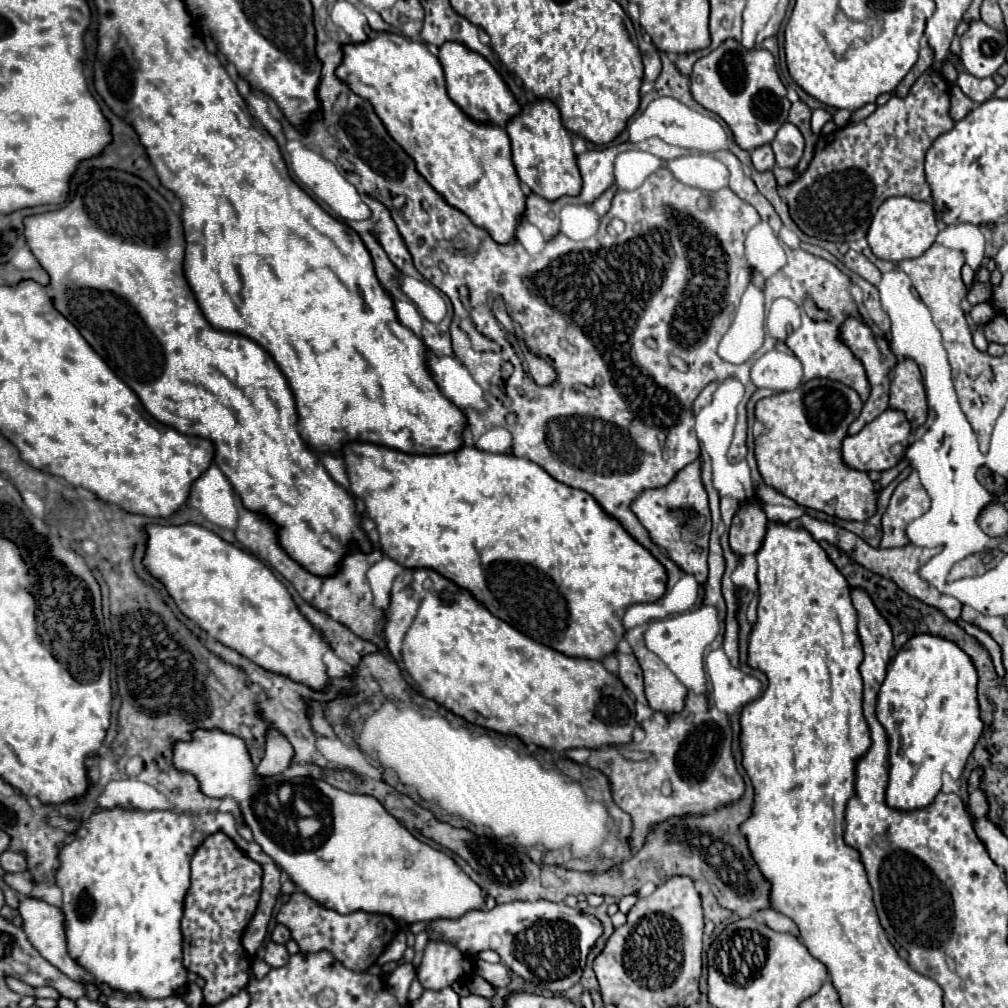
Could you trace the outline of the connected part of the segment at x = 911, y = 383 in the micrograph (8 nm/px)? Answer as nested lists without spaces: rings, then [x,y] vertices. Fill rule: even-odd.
[[[904,358],[892,368],[890,406],[902,410],[908,416],[912,430],[916,430],[926,422],[928,404],[924,382],[918,364],[912,358]]]

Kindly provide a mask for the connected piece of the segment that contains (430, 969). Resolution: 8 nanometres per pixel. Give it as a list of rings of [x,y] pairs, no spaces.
[[[428,942],[418,966],[418,980],[424,988],[442,990],[462,976],[470,974],[466,956],[446,942]]]

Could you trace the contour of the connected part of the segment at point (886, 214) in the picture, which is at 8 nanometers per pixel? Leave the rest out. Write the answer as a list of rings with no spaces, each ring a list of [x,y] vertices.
[[[896,196],[888,198],[872,218],[870,230],[868,230],[868,244],[874,252],[876,258],[890,260],[890,262],[900,262],[904,258],[916,258],[930,244],[934,244],[938,236],[938,224],[936,224],[936,212],[930,202],[918,202],[908,196]]]

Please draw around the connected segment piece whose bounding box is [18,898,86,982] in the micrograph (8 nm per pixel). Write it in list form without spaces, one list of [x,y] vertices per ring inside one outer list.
[[[20,898],[18,902],[18,914],[22,918],[22,930],[26,932],[28,940],[32,942],[32,946],[50,962],[54,964],[60,972],[64,972],[66,976],[70,976],[72,980],[76,982],[84,982],[84,968],[74,962],[70,956],[68,956],[68,950],[66,950],[66,934],[64,934],[64,916],[60,912],[60,908],[52,906],[52,904],[46,904],[44,900],[40,898]]]

